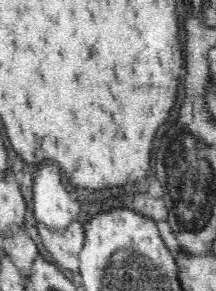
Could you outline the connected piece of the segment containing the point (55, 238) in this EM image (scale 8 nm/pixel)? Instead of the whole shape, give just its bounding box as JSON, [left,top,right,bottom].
[38,221,84,274]

